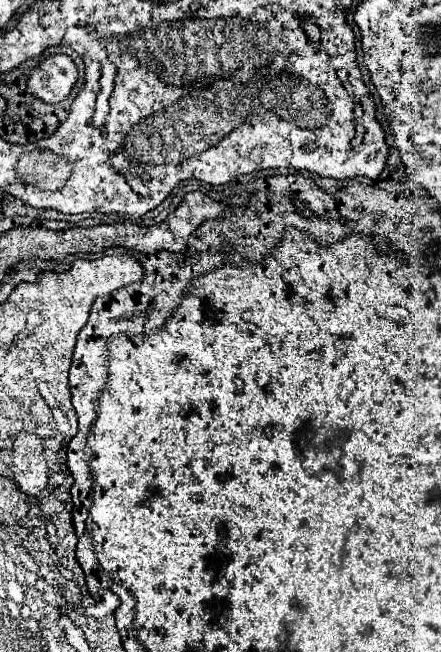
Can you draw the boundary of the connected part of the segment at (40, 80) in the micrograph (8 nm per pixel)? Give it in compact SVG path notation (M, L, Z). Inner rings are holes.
M50 54L28 76L28 92L48 104L62 102L78 80L76 64L70 56Z

